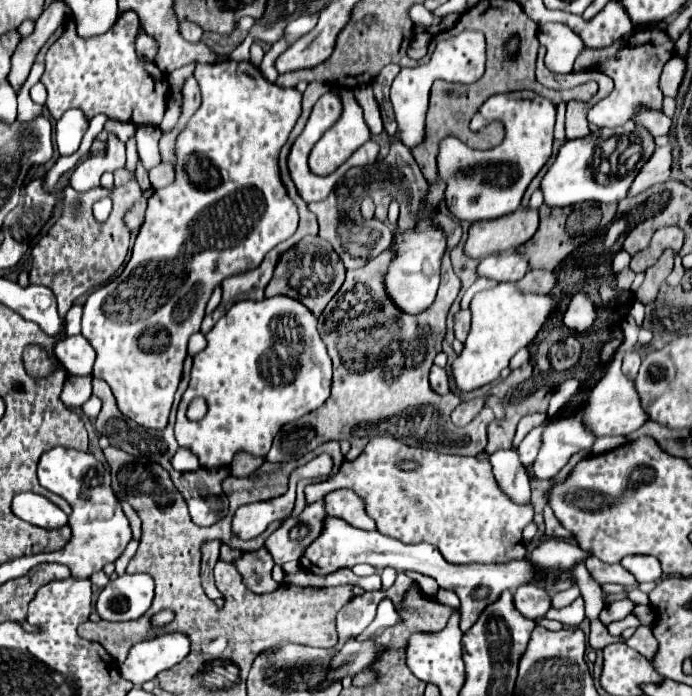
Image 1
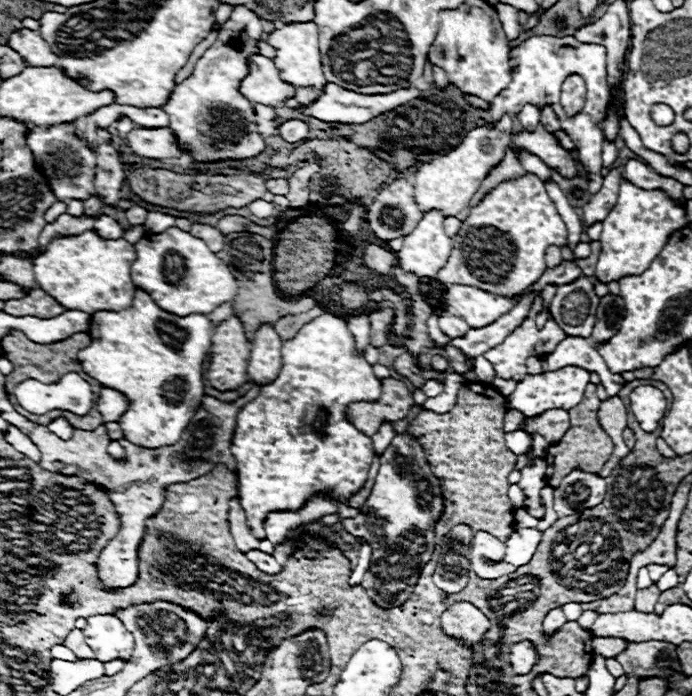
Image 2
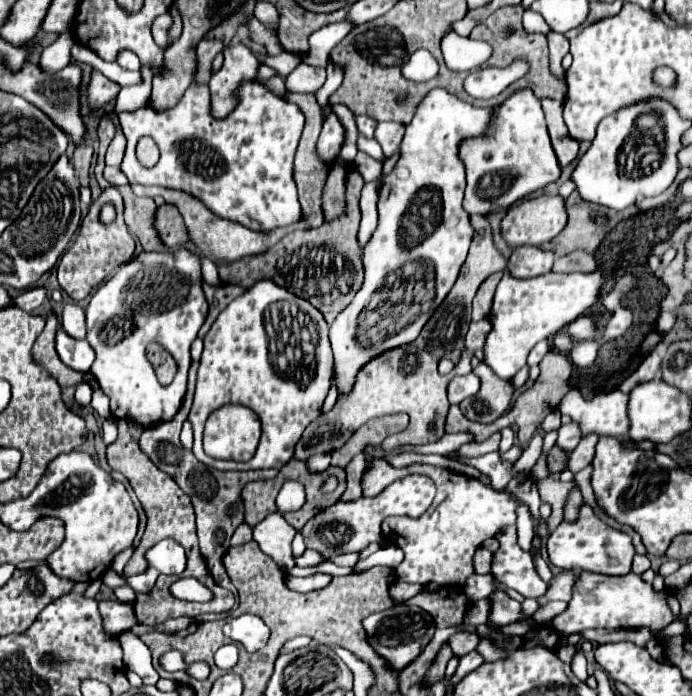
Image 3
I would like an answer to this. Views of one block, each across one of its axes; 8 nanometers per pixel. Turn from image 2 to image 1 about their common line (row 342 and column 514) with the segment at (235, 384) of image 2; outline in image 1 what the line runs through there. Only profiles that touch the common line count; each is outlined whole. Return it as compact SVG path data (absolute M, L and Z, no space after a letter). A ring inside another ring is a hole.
M520 208L494 220L474 222L470 226L464 250L472 258L484 258L488 254L516 250L536 234L538 226L540 216L538 210L532 208Z

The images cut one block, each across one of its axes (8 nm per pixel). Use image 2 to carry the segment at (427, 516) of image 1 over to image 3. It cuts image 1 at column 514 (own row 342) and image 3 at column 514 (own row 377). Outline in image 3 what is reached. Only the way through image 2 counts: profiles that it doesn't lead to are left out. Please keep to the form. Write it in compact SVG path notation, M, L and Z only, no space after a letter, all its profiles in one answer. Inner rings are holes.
M384 458L368 460L362 474L362 496L376 496L390 482L404 478L406 474L426 474L436 482L438 490L432 506L422 516L388 516L382 522L384 538L390 538L390 542L404 550L404 562L396 568L396 580L410 584L436 582L440 586L452 586L460 582L462 586L466 578L474 574L474 552L484 540L494 538L502 528L516 524L516 510L520 504L508 492L496 492L484 486L478 478L456 474L432 464L394 468Z

